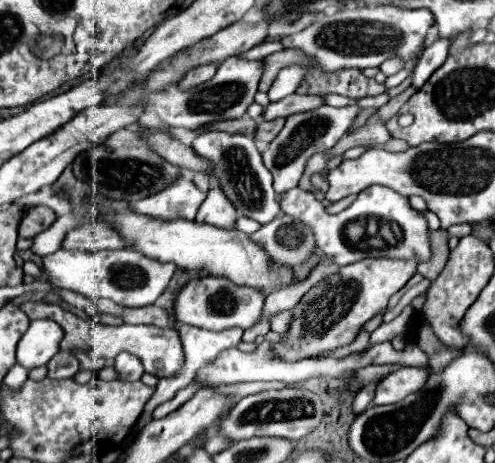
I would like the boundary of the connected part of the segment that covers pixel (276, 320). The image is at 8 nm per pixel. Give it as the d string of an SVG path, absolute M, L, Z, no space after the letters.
M280 311L278 315L272 315L270 317L270 329L276 331L276 333L280 333L280 335L284 335L286 329L288 329L290 317L292 317L292 311Z

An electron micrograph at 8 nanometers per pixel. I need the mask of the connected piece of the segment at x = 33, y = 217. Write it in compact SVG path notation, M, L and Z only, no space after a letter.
M34 205L26 211L26 215L20 221L20 235L22 237L36 237L38 233L46 231L52 223L56 221L56 213L52 209L48 209L46 205Z

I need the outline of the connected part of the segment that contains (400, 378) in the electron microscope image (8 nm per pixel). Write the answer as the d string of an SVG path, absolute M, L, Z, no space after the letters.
M402 367L396 373L388 375L384 381L378 383L376 393L374 393L374 405L392 405L402 401L408 393L414 389L420 389L424 381L428 379L426 369L418 367Z

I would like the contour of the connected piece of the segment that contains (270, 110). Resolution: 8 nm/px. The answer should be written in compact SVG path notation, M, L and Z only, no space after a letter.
M292 93L288 97L284 97L282 101L270 103L264 109L262 119L278 119L278 117L294 115L294 113L306 113L306 111L312 111L312 109L322 107L322 105L324 105L324 99L318 97L318 95L298 95L298 93Z

